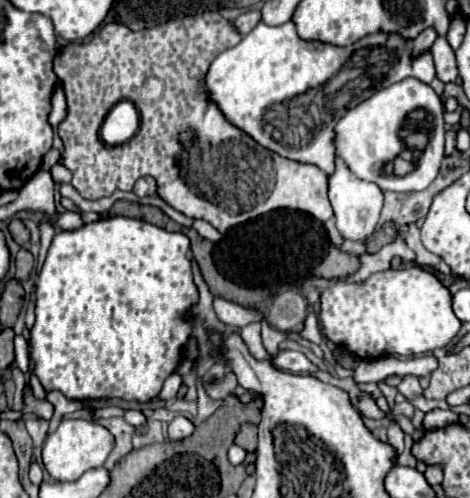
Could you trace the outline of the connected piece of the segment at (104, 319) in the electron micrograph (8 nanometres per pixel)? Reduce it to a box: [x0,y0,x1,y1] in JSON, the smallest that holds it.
[28,217,198,401]

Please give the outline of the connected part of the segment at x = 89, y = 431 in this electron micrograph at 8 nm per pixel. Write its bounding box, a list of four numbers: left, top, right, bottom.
[42,419,114,481]

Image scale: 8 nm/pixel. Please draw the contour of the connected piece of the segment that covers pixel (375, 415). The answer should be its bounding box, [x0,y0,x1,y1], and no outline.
[356,391,386,419]

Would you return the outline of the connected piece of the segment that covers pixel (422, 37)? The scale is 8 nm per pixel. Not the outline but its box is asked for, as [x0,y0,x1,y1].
[412,29,438,57]

